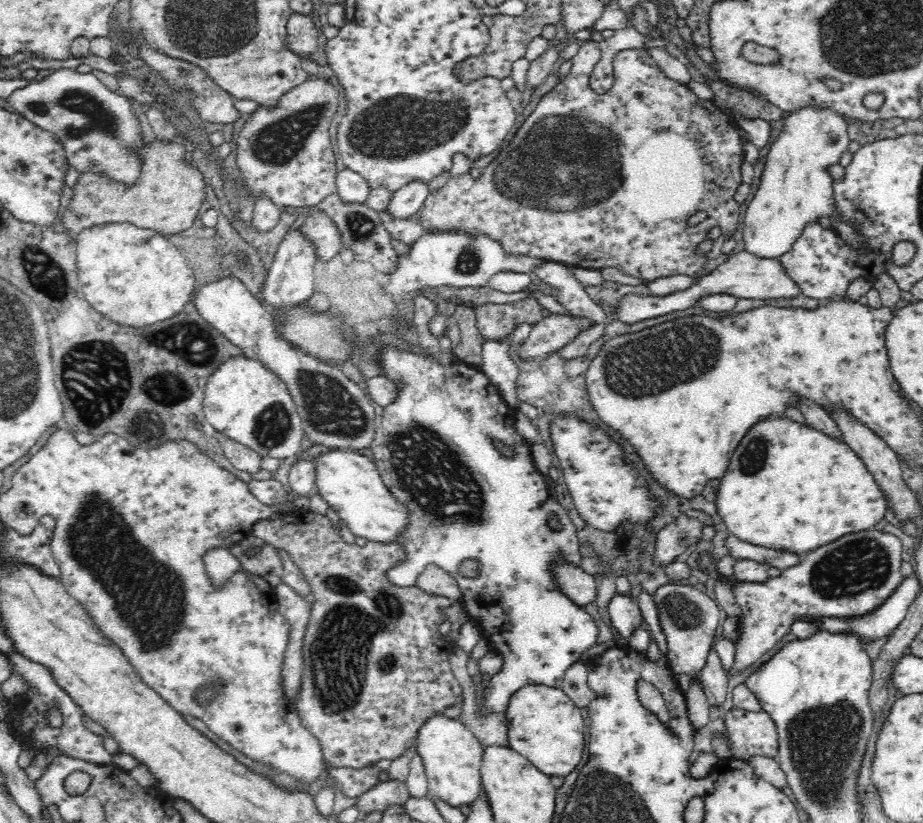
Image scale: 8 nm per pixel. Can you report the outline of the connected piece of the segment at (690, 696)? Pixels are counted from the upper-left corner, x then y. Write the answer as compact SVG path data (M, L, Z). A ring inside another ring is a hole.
M665 584L653 594L658 610L660 628L668 643L667 657L674 676L687 676L691 680L690 689L684 694L686 709L694 730L703 729L708 722L711 705L707 700L700 675L705 670L707 660L714 646L714 636L720 624L721 608L712 598L692 585Z

